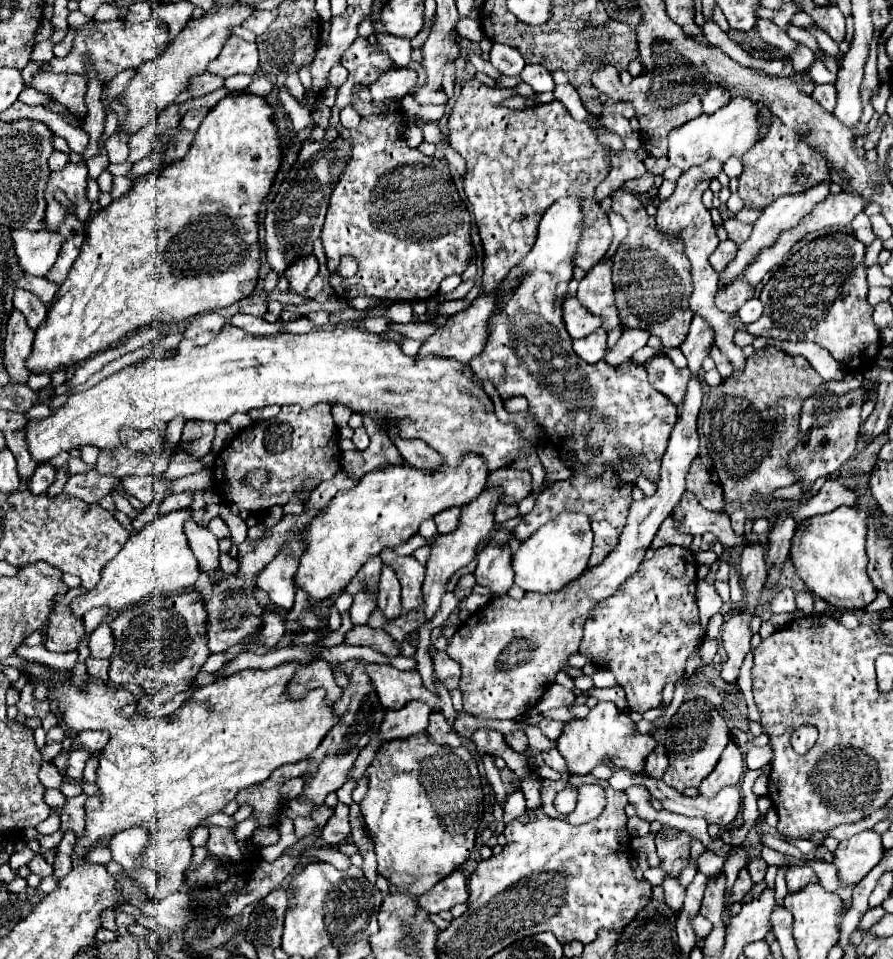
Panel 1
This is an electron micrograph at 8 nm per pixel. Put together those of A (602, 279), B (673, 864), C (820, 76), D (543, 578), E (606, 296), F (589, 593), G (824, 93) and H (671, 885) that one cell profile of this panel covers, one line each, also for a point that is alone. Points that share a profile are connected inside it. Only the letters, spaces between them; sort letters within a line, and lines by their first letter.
A E
B
C
D
F
G
H

